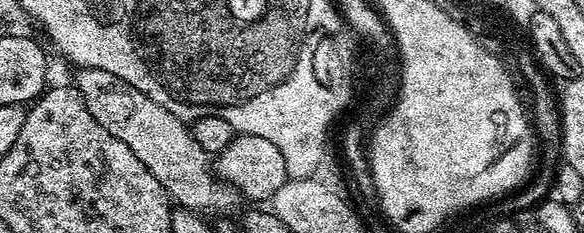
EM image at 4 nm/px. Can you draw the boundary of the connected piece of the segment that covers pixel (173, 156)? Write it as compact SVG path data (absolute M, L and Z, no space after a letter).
M78 68L76 71L76 81L74 86L83 98L88 108L89 114L99 122L100 126L114 138L120 139L129 149L136 154L136 158L147 166L149 173L171 196L171 199L179 206L192 209L197 212L218 212L214 214L226 214L226 212L240 203L237 191L230 185L223 184L216 180L212 169L209 153L204 151L195 138L189 132L187 123L173 111L164 110L159 103L153 102L143 91L136 90L134 86L129 86L122 78L99 68Z

